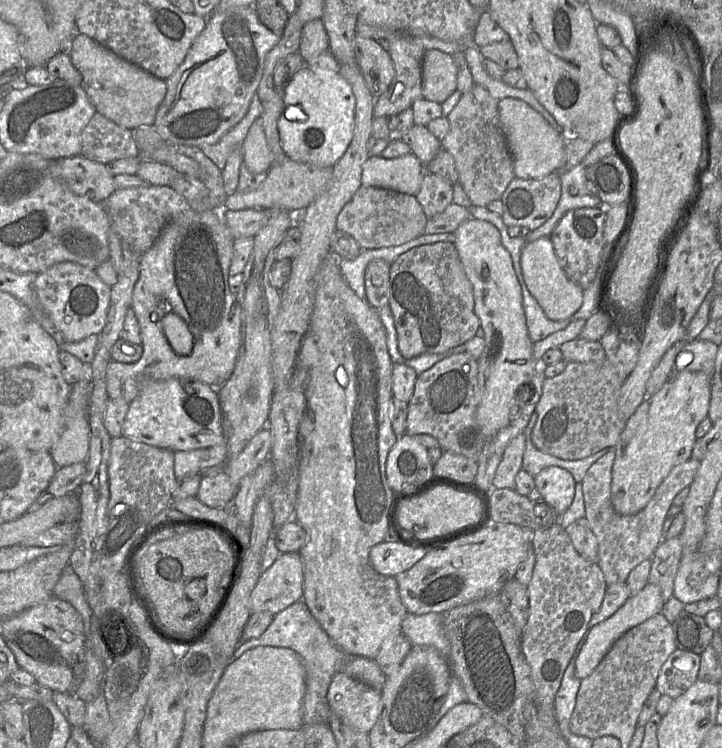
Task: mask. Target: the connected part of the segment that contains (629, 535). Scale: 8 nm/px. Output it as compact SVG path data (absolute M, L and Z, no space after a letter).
M615 448L598 459L586 472L582 481L585 517L598 543L598 566L607 585L626 582L630 572L646 559L651 559L663 540L663 524L674 498L693 482L701 461L690 458L676 465L662 481L650 502L634 515L618 514L611 502L612 466Z

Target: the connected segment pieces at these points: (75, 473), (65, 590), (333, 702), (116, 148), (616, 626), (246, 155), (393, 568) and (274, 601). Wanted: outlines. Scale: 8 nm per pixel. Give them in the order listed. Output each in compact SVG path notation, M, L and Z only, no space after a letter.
M78 462L57 468L47 489L39 495L31 508L39 507L47 501L62 495L77 492L86 474L86 462Z
M70 559L64 566L61 577L53 590L53 596L72 605L81 615L86 639L89 639L89 629L92 610L87 602L84 585L75 573Z
M337 672L326 694L331 710L347 725L370 732L382 710L380 691Z
M95 113L83 129L81 145L81 156L105 165L119 159L140 157L132 130L99 113Z
M648 583L638 594L630 598L612 616L597 624L587 632L586 642L579 653L576 664L575 674L583 680L589 676L597 665L601 662L612 645L631 628L643 623L652 616L661 613L665 602L661 589L655 584Z
M258 117L250 126L242 144L243 163L252 174L267 173L273 165L262 120Z
M382 541L369 552L369 560L374 570L384 576L395 577L409 570L427 553L427 548L396 541Z
M299 553L280 554L276 561L262 573L251 594L251 612L270 612L273 615L303 599L303 563Z

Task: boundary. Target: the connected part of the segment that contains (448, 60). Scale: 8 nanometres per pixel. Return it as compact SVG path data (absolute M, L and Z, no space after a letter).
M427 50L422 61L422 97L442 104L457 89L457 67L452 55Z

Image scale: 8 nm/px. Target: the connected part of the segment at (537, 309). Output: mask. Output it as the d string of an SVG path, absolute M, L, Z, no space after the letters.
M521 283L521 290L528 335L533 344L565 329L571 323L571 317L562 321L550 320L530 293L526 283Z

